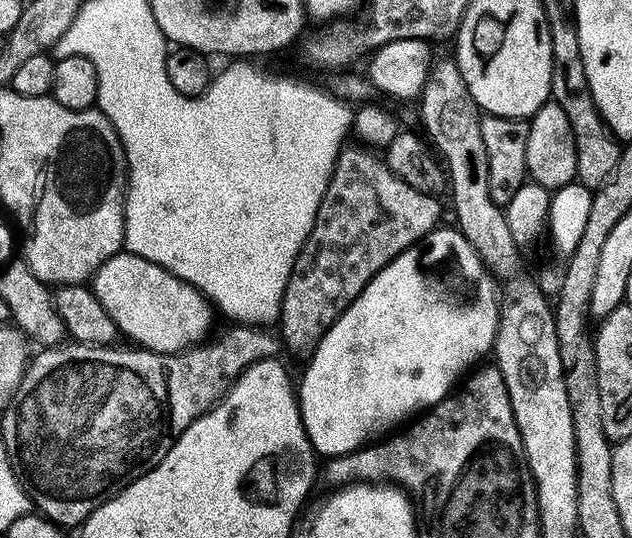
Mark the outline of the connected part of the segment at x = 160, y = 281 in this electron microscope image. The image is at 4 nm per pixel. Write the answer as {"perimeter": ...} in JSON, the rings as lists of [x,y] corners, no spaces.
{"perimeter":[[[123,250],[105,260],[94,272],[92,291],[100,306],[108,310],[108,318],[116,322],[119,333],[149,352],[182,352],[211,335],[216,312],[201,290],[134,252]]]}

